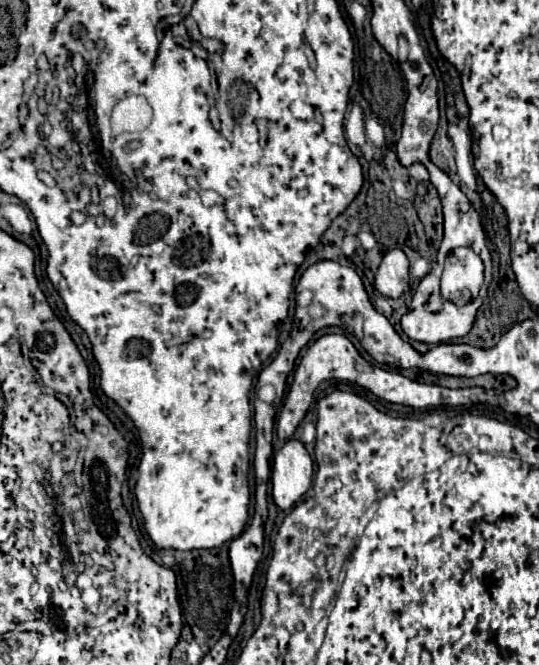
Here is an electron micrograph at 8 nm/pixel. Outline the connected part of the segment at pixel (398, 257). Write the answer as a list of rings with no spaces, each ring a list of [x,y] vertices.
[[[390,250],[382,258],[374,286],[388,298],[400,298],[408,290],[408,258],[402,250]]]

